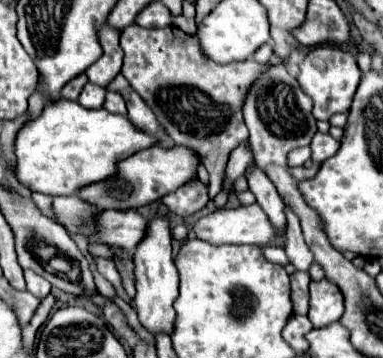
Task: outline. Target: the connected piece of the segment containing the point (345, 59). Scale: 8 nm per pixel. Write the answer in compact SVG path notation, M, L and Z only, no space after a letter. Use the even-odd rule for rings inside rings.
M323 45L323 47L311 49L307 53L307 57L303 59L303 63L299 65L299 75L297 75L297 81L303 89L303 93L309 95L313 101L313 117L317 121L329 121L329 117L333 113L349 111L353 93L359 85L359 79L361 79L361 71L357 67L355 57L349 51L343 51L333 45Z

